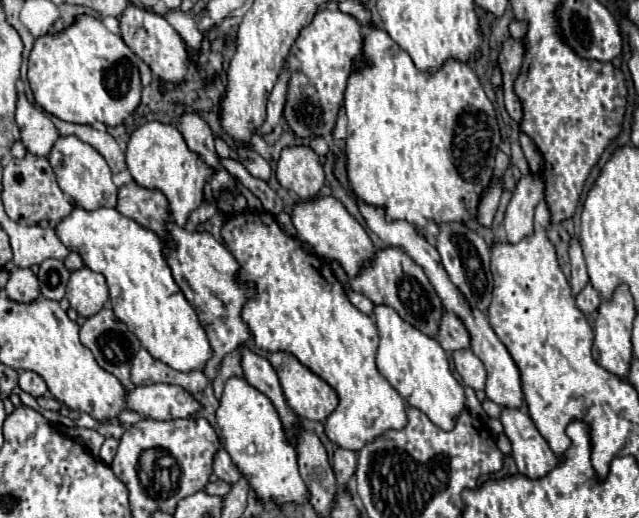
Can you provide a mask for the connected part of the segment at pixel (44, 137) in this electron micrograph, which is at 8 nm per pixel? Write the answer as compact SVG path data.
M24 92L18 94L18 108L16 108L16 124L22 132L20 140L26 146L28 152L36 156L48 156L50 148L54 146L58 134L58 128L54 126L52 118L44 114L40 108L36 108Z

